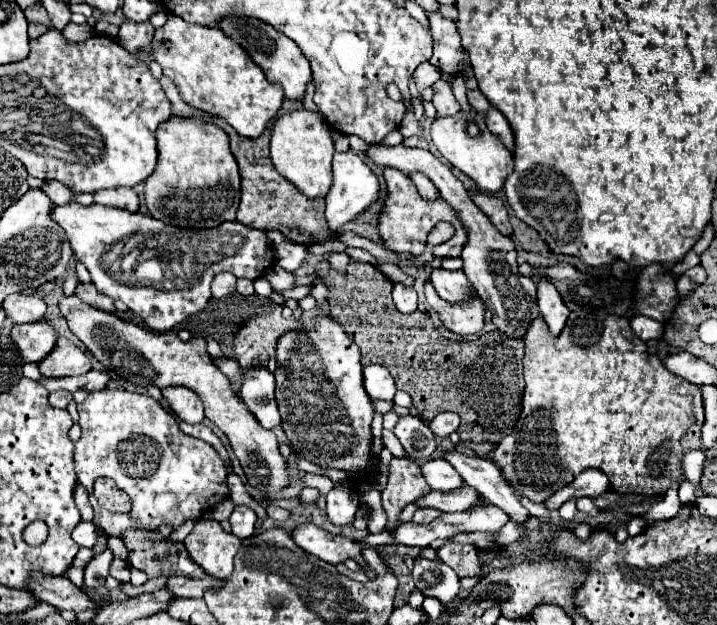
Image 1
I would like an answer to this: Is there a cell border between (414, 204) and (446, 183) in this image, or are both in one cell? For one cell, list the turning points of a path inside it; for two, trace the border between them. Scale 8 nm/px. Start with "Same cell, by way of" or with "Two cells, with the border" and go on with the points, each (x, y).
Two cells, with the border (440, 199), (445, 199), (445, 202), (451, 206), (468, 232), (460, 257)

